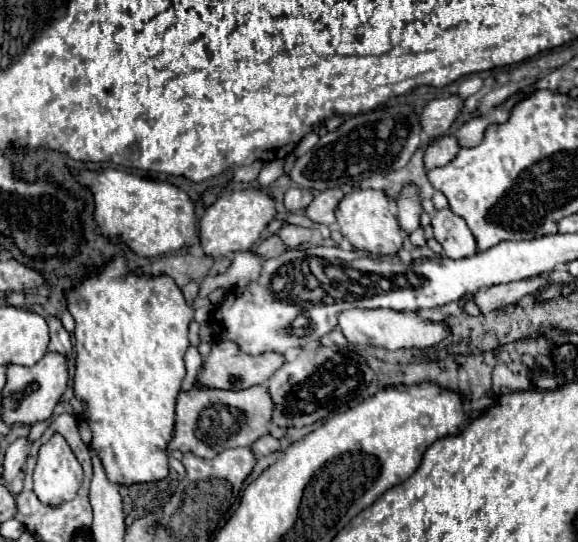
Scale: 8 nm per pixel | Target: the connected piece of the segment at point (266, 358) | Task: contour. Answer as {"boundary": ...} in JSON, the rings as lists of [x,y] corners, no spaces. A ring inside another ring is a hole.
{"boundary":[[[215,341],[211,355],[205,359],[203,369],[197,375],[197,381],[205,387],[219,387],[219,389],[243,389],[259,383],[267,383],[271,375],[285,363],[285,357],[281,353],[261,353],[261,355],[247,355],[239,349],[233,341]]]}

